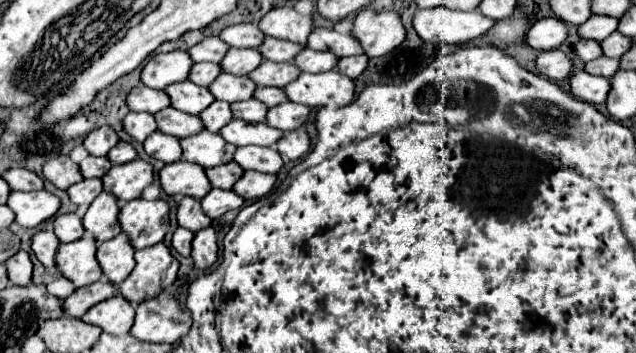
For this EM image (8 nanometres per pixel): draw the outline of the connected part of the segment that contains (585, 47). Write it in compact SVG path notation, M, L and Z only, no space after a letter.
M579 39L579 41L573 45L573 49L575 49L575 55L577 55L583 63L593 61L593 59L597 59L597 57L601 55L599 43L597 43L597 41L591 41L591 39Z

